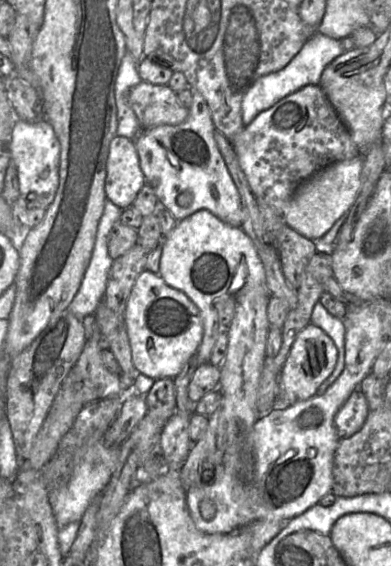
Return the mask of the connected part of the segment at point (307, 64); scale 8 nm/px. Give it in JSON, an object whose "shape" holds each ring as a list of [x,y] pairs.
{"shape":[[[319,30],[314,32],[286,67],[259,78],[248,89],[241,103],[243,125],[249,125],[258,114],[268,110],[277,102],[301,88],[308,85],[319,85],[324,69],[344,52],[340,40],[328,37]]]}

